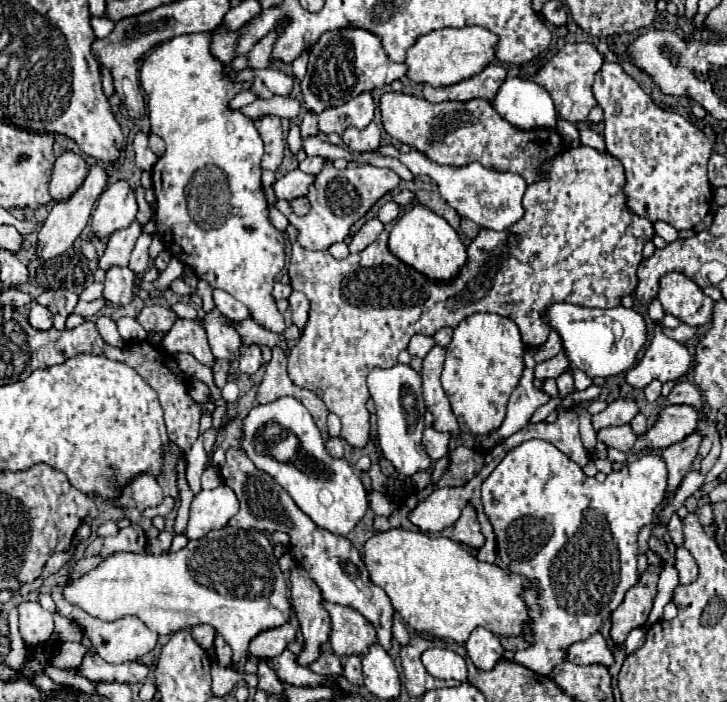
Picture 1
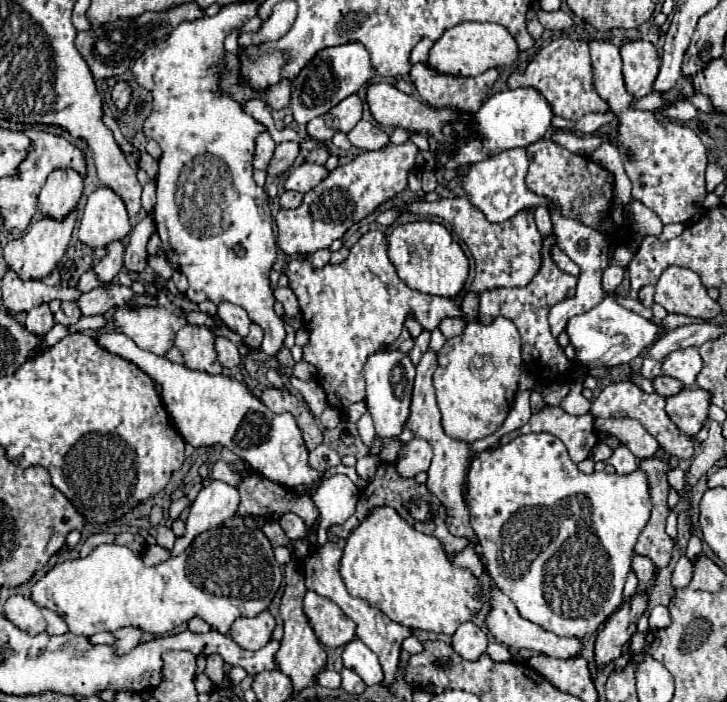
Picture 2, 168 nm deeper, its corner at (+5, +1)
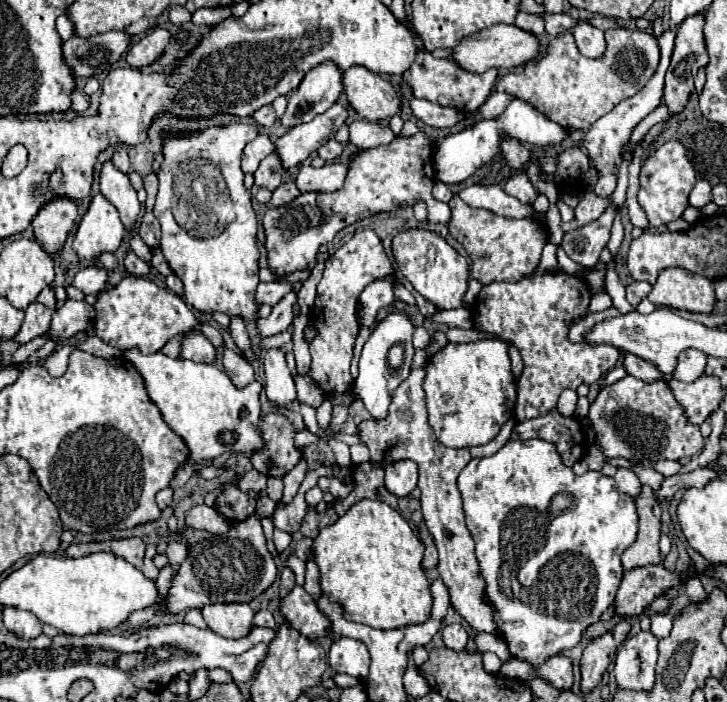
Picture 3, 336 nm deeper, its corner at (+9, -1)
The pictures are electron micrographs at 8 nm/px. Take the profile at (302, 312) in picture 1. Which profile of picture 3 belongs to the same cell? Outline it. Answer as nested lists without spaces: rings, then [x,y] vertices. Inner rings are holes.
[[[274,281],[274,283],[258,283],[258,289],[256,289],[256,303],[268,303],[268,305],[276,305],[288,291],[292,289],[290,283],[284,283],[284,281]]]

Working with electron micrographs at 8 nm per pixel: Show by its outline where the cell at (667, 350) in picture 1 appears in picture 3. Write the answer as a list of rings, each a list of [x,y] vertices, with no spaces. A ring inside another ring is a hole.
[[[686,349],[680,353],[678,357],[678,365],[676,365],[676,373],[674,377],[684,381],[684,383],[692,383],[698,377],[704,375],[704,367],[706,367],[706,359],[708,355],[702,351],[694,351],[694,349]]]

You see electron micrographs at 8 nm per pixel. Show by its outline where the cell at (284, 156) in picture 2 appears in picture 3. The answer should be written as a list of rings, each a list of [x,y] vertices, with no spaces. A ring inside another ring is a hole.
[[[270,153],[266,159],[262,159],[258,169],[254,171],[254,181],[256,181],[254,185],[274,191],[282,183],[282,175],[284,175],[284,169],[278,155]]]

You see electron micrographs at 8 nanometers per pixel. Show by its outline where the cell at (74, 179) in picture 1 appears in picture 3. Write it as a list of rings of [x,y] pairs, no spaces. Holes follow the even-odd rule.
[[[60,197],[50,201],[40,209],[36,219],[32,221],[34,227],[34,239],[50,251],[50,255],[58,255],[64,247],[64,241],[74,227],[74,221],[78,217],[78,207],[68,197]]]

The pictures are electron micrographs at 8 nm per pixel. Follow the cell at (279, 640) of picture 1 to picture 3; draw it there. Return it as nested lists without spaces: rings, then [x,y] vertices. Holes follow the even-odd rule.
[[[210,603],[210,607],[202,607],[200,613],[214,633],[228,639],[248,635],[254,617],[248,603]]]

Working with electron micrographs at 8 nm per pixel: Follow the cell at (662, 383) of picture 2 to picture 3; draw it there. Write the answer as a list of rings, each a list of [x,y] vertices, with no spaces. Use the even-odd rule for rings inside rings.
[[[624,353],[622,367],[624,367],[630,375],[634,375],[634,377],[646,381],[646,383],[652,383],[652,381],[656,381],[656,379],[664,379],[654,365],[650,365],[648,361],[644,361],[644,359],[640,359],[640,357],[632,355],[632,353]]]

